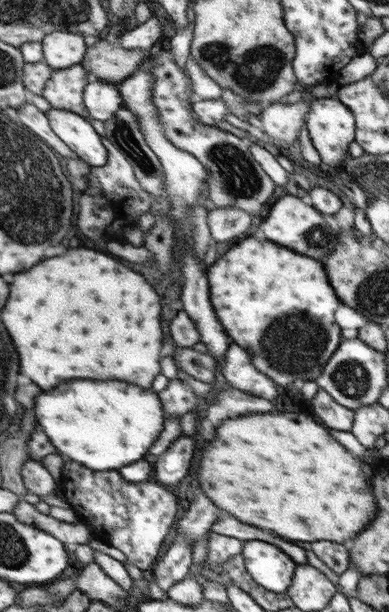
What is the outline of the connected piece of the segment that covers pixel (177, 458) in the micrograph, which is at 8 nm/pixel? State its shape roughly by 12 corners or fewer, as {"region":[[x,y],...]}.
{"region":[[170,437],[150,480],[176,485],[190,469],[192,437]]}

